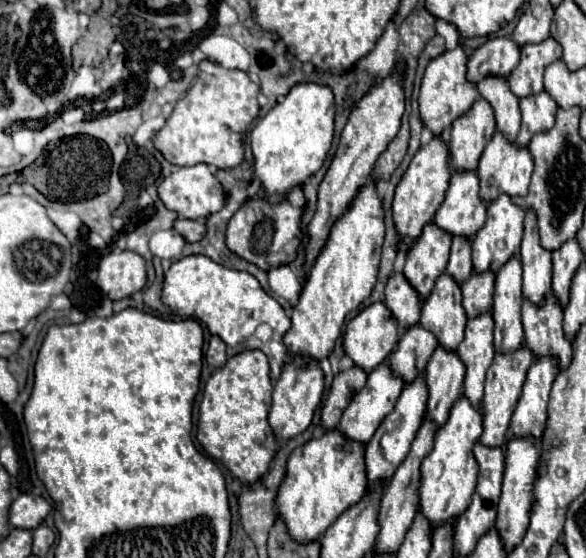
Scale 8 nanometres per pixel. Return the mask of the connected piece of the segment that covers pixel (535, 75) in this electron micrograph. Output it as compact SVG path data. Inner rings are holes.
M547 38L541 44L527 44L527 46L523 46L521 48L521 62L513 70L513 74L509 76L509 88L511 88L511 92L517 98L527 98L527 96L539 94L543 90L543 70L551 62L555 62L555 60L561 60L561 46L553 38Z

